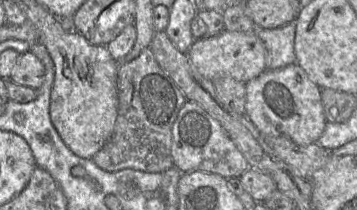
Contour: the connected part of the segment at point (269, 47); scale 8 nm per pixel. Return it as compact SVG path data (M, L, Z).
M295 21L274 29L264 29L254 24L254 33L265 45L267 69L275 70L296 63L294 51Z

